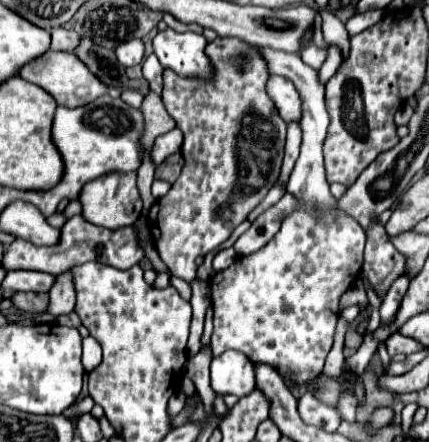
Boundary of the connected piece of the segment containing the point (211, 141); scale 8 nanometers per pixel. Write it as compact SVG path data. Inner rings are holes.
M215 38L213 42L207 44L205 52L215 64L215 78L211 82L181 78L173 70L165 70L163 74L165 80L163 104L167 112L175 118L177 128L181 128L185 136L181 148L185 166L177 182L171 186L171 190L163 198L159 198L149 210L149 228L161 260L167 264L173 276L191 282L193 288L193 298L191 298L193 320L191 320L191 336L187 342L189 356L199 352L201 348L205 312L211 306L209 288L203 288L201 282L195 282L195 272L197 272L195 260L199 256L207 256L217 246L221 246L233 234L233 230L243 220L247 220L247 214L265 198L269 188L279 180L283 150L285 150L285 130L287 130L287 124L281 120L281 116L275 110L275 104L265 92L265 82L269 72L255 46L245 44L243 40L237 38ZM251 172L259 174L259 184L247 184L251 182L249 178Z

